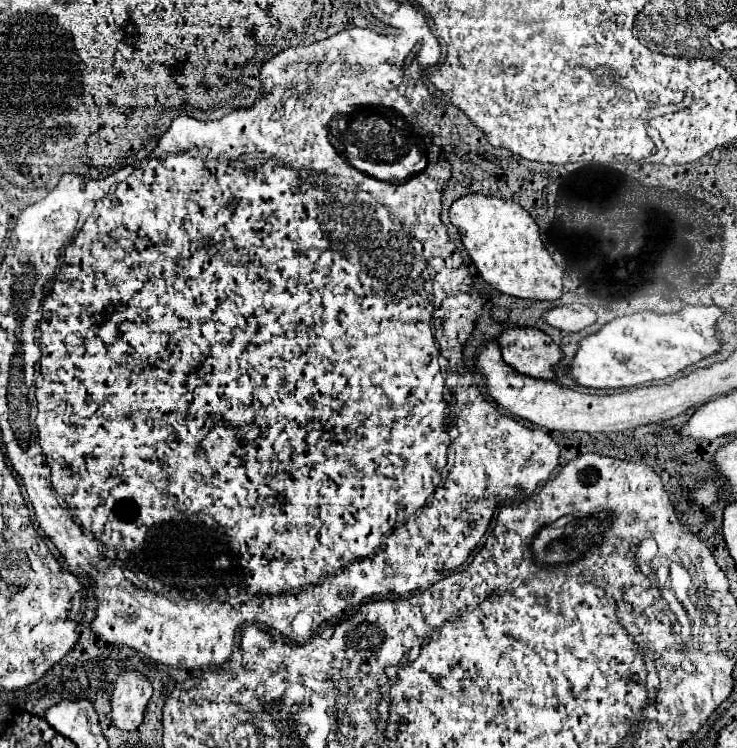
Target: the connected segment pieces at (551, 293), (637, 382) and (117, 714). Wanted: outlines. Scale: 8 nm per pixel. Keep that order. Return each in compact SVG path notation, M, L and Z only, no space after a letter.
M475 192L455 200L449 218L457 226L463 246L487 284L517 298L557 300L561 296L561 268L543 246L539 226L517 202Z
M693 304L671 314L651 310L619 316L579 342L567 376L589 388L631 388L665 380L719 350L719 340L715 338L715 320L719 316L721 308L717 306Z
M123 672L111 696L111 718L113 724L125 732L137 730L143 722L145 706L153 694L149 680L139 672Z

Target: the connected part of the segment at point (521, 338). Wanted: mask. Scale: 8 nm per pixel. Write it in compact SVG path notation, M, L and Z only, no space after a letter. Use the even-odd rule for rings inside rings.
M507 328L499 336L503 360L517 372L553 380L553 366L561 358L559 346L537 328Z

